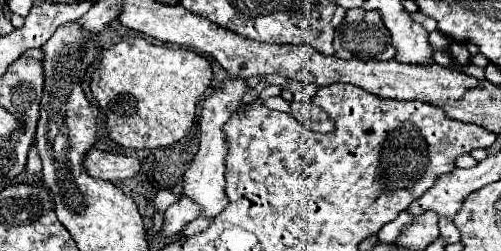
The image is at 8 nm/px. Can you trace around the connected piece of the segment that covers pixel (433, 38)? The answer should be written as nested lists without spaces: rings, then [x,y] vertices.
[[[434,31],[434,33],[430,33],[430,47],[434,49],[434,51],[442,51],[444,47],[448,47],[448,43],[450,43],[450,37],[446,37],[444,33],[440,33],[440,31]]]

